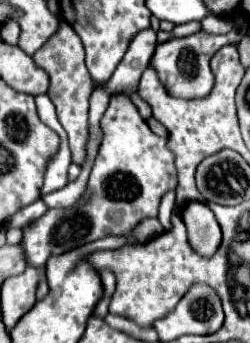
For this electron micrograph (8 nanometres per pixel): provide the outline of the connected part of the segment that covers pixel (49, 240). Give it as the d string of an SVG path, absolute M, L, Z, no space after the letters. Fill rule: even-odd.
M128 97L110 99L102 117L102 131L104 141L76 207L64 211L48 209L40 219L22 227L22 241L18 247L22 247L28 265L44 267L52 255L62 255L106 235L128 233L144 217L156 217L160 197L176 187L176 167L166 139L150 131L138 107Z

